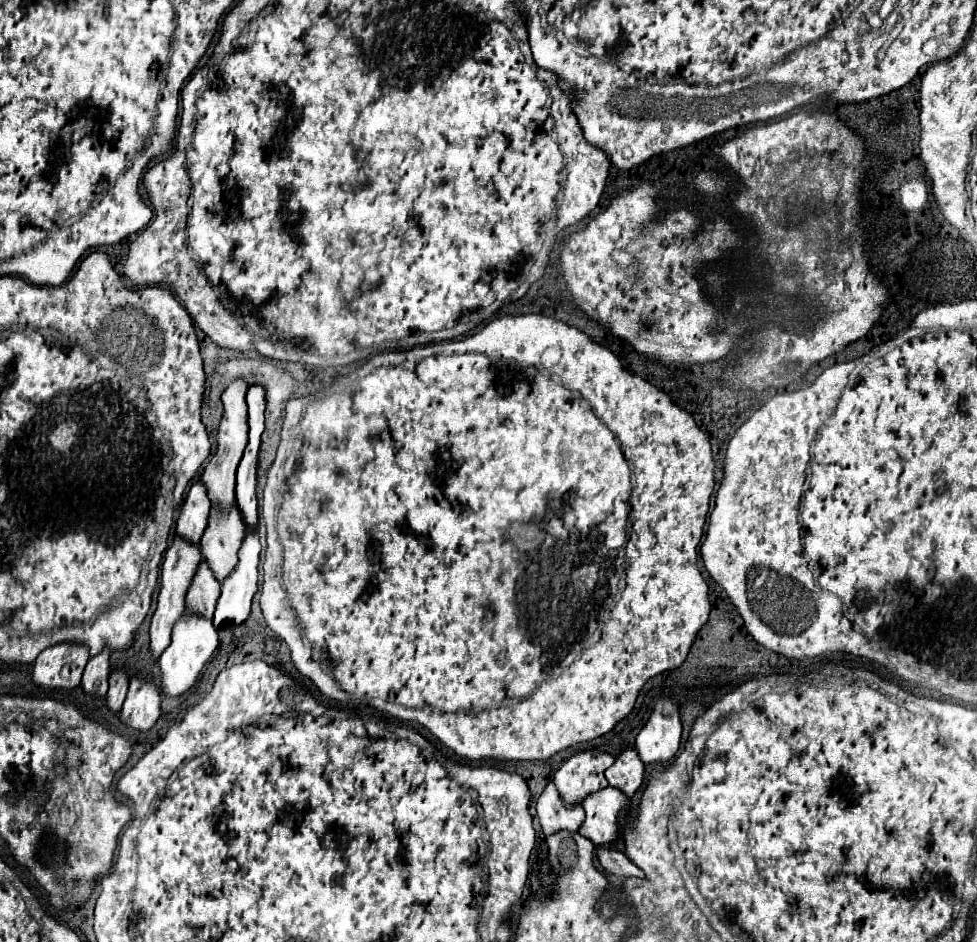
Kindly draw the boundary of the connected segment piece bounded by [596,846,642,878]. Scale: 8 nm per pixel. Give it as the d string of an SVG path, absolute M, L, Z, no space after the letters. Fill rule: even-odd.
M596 846L596 856L600 860L600 864L606 868L606 872L616 874L616 876L638 876L642 878L642 870L632 864L622 852L614 850L614 848L604 848L604 846Z

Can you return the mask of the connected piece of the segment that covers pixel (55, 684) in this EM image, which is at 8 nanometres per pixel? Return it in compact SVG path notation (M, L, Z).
M60 642L46 648L32 666L32 680L44 688L76 688L90 654L84 644Z

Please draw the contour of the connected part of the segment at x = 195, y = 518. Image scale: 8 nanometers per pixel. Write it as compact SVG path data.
M196 480L190 486L190 490L184 498L184 504L180 508L180 516L176 520L176 534L198 544L198 540L206 528L208 510L210 510L210 498L208 498L206 486L202 480Z

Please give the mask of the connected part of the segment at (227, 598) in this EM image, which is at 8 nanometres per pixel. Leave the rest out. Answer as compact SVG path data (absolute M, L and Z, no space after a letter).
M246 528L242 546L238 550L238 564L222 582L222 594L214 612L214 626L240 624L250 614L252 596L258 590L258 560L260 560L260 536L256 528Z

